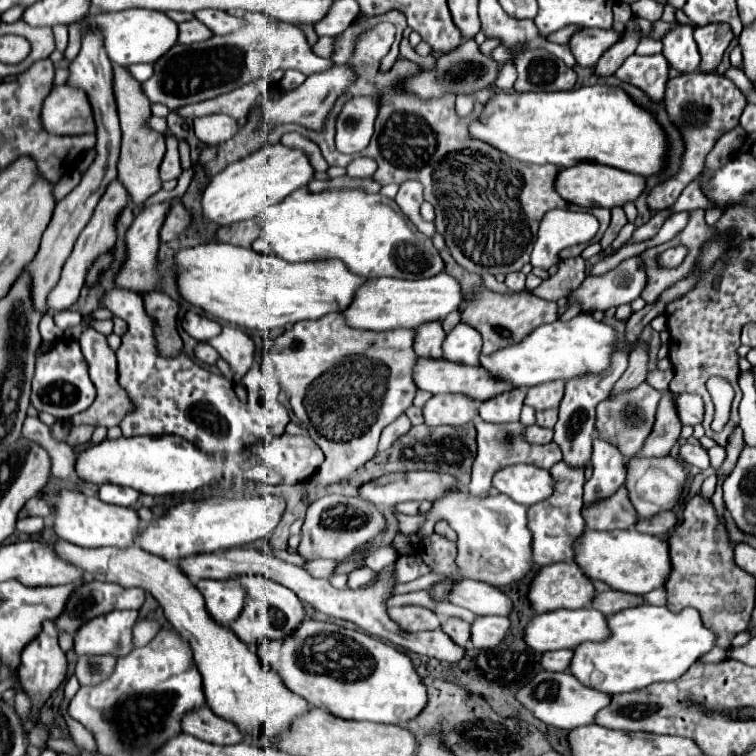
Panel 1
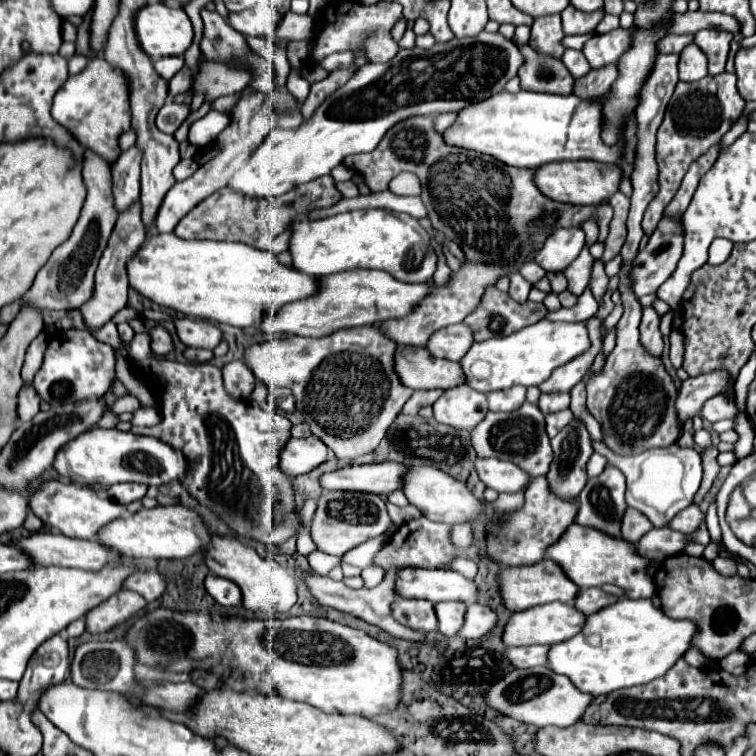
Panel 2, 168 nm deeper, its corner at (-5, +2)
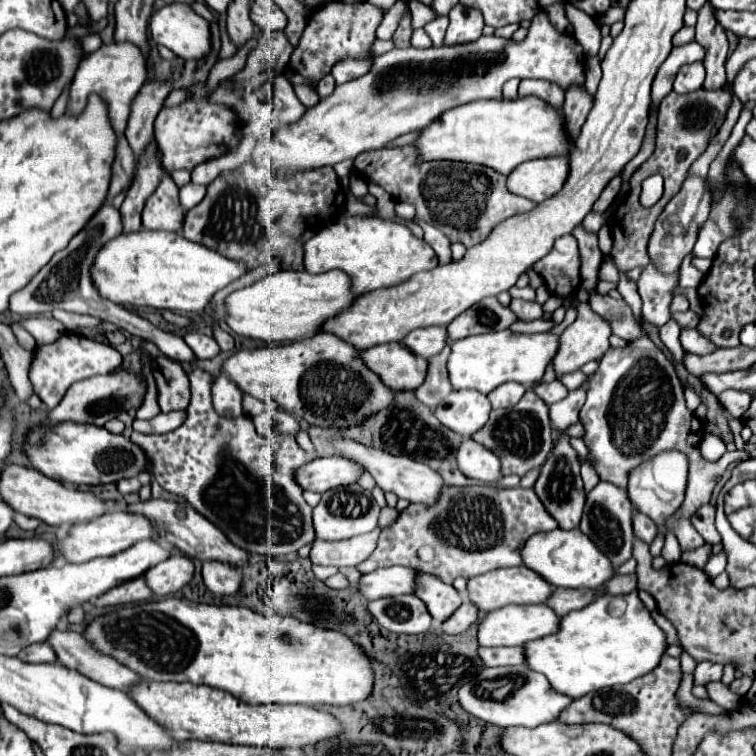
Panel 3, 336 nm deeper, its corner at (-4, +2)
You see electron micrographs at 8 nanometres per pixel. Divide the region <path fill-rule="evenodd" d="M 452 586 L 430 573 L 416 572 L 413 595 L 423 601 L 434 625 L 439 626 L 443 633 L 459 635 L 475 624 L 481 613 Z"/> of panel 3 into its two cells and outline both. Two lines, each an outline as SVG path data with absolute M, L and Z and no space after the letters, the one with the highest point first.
M416 572L413 595L426 605L436 626L446 621L465 601L464 595L452 586L430 573Z
M465 600L439 627L447 635L459 635L475 624L480 619L480 615L478 608L472 602Z

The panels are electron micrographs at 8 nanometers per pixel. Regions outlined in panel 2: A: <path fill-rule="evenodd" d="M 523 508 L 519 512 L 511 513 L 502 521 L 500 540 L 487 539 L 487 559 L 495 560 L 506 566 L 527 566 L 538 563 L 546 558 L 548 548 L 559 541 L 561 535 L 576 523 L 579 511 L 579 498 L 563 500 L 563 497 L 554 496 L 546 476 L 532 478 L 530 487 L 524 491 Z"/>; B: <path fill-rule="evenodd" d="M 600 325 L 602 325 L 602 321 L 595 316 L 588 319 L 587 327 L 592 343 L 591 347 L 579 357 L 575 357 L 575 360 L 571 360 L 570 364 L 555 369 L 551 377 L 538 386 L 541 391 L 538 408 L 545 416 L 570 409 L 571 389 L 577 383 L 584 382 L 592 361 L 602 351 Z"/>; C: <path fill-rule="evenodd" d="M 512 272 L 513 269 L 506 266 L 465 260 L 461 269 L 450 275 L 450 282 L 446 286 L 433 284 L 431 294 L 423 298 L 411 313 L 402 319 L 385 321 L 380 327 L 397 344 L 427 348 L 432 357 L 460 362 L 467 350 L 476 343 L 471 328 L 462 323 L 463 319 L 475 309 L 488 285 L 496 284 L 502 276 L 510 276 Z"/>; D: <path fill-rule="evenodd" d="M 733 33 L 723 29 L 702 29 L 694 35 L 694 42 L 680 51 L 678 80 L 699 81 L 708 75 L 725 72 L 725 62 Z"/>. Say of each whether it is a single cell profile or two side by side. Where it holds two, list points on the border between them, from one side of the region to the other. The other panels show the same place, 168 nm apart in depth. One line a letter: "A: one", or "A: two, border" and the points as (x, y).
A: one
B: two, border (569, 392), (555, 393), (541, 394)
C: two, border (461, 323), (456, 322), (439, 328), (428, 339), (426, 347)
D: two, border (693, 42), (706, 56), (708, 73)

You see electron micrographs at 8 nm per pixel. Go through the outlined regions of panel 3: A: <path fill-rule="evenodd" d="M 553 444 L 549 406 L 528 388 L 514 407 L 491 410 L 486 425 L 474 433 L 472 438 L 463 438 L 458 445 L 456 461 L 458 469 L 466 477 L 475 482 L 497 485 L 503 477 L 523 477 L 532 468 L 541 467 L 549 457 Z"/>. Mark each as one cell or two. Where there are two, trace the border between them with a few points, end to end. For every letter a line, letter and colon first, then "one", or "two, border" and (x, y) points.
A: two, border (470, 438), (488, 448), (497, 457), (500, 464), (501, 477)

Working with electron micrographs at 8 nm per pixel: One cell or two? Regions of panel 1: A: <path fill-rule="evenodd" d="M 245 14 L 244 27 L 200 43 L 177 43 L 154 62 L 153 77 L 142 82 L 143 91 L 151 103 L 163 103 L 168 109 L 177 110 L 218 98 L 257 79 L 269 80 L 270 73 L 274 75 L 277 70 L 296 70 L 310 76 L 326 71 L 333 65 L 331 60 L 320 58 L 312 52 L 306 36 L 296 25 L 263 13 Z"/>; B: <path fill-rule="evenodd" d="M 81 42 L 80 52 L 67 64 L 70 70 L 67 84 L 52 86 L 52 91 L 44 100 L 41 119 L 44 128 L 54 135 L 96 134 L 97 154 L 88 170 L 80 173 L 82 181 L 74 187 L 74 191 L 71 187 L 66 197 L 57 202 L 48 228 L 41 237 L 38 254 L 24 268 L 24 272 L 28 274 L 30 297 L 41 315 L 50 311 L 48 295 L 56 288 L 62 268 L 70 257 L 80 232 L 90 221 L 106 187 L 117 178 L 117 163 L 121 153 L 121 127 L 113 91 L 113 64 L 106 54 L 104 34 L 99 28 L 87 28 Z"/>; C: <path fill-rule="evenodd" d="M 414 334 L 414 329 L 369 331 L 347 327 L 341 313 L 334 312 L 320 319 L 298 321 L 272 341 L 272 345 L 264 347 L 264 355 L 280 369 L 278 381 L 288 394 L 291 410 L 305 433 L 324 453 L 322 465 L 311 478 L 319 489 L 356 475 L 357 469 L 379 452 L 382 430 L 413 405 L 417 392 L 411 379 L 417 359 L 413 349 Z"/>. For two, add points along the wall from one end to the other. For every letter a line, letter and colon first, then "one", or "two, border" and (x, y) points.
A: one
B: two, border (67, 84), (77, 86), (87, 94), (94, 117), (95, 133)
C: one

